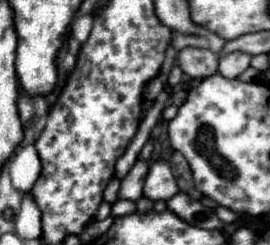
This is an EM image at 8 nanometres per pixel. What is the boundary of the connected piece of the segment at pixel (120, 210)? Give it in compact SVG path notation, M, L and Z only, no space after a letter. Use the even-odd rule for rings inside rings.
M119 199L119 201L113 205L113 211L111 211L113 217L125 217L125 215L133 215L133 213L135 213L135 203L125 201L125 199Z

